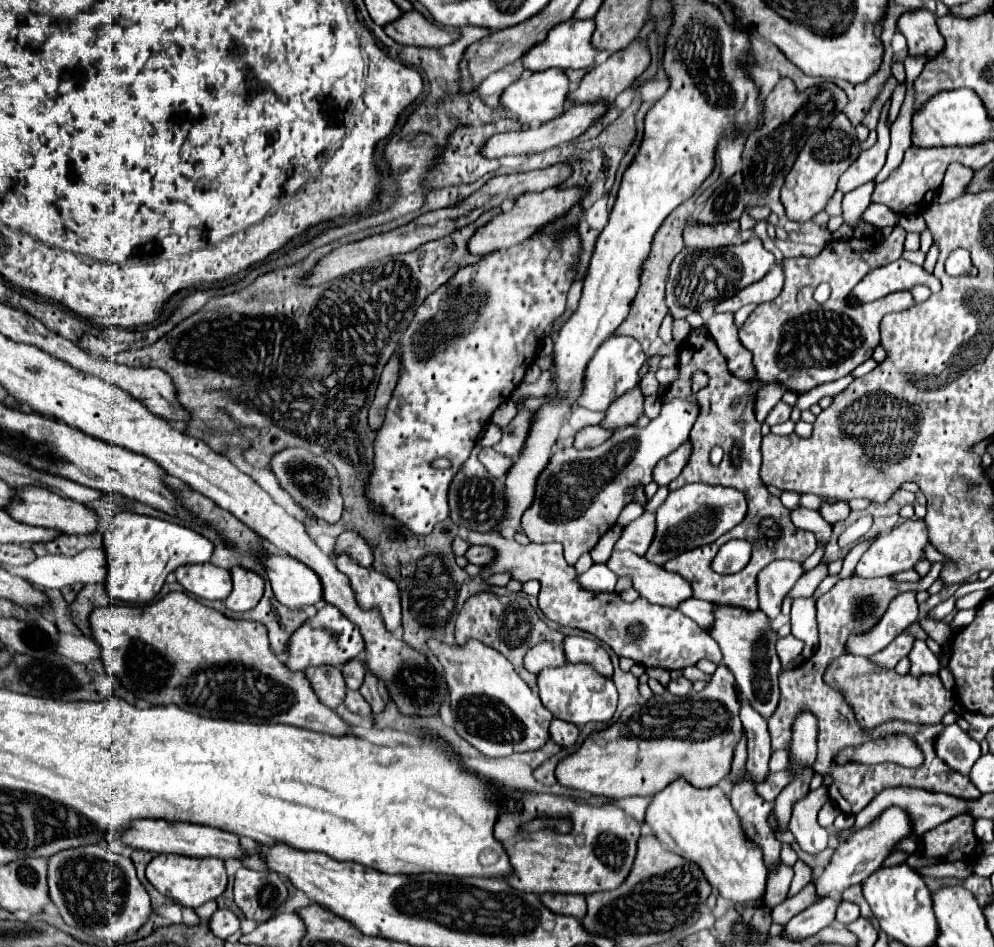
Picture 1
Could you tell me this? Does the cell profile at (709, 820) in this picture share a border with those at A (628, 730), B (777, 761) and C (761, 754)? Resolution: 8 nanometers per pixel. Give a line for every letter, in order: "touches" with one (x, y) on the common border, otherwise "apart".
A: touches (675, 779)
B: apart
C: apart

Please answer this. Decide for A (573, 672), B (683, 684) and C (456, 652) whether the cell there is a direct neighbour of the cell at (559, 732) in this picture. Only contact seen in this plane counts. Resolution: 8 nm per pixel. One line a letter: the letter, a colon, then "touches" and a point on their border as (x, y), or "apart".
A: touches (566, 721)
B: apart
C: touches (548, 728)

